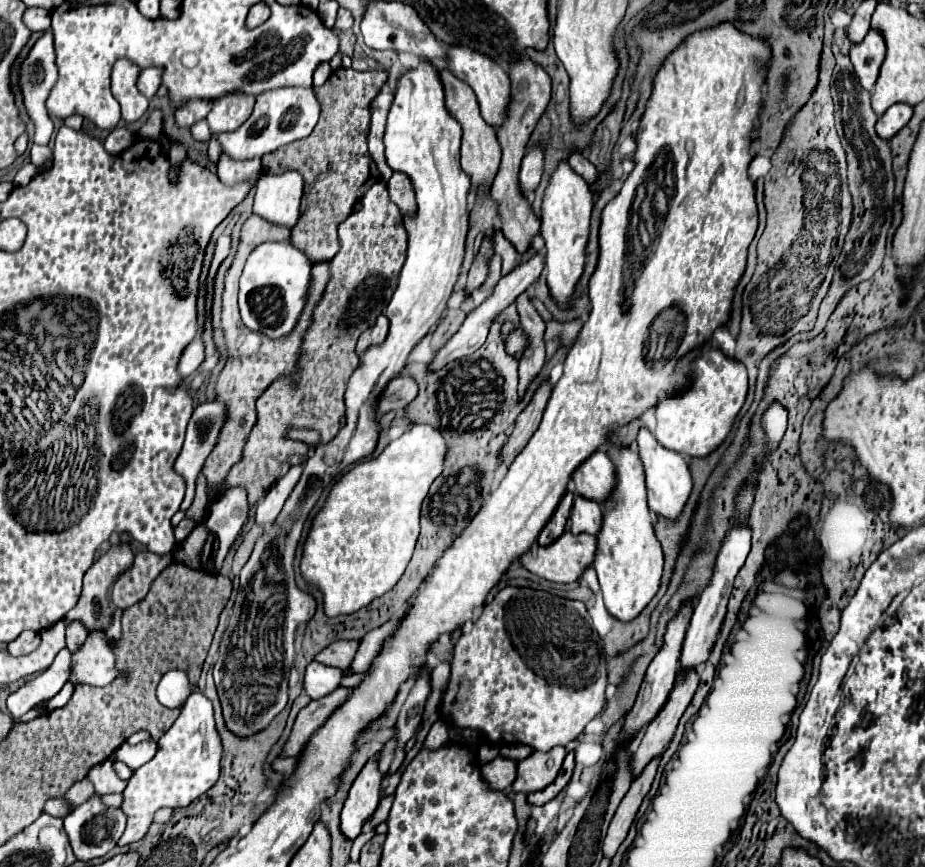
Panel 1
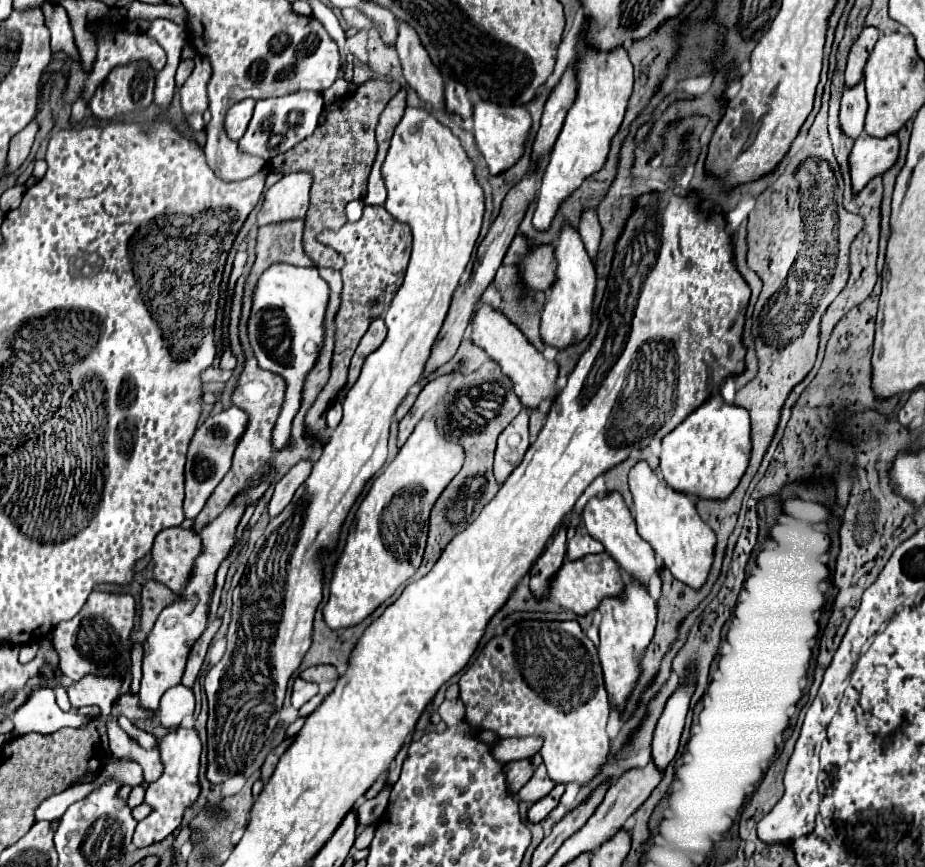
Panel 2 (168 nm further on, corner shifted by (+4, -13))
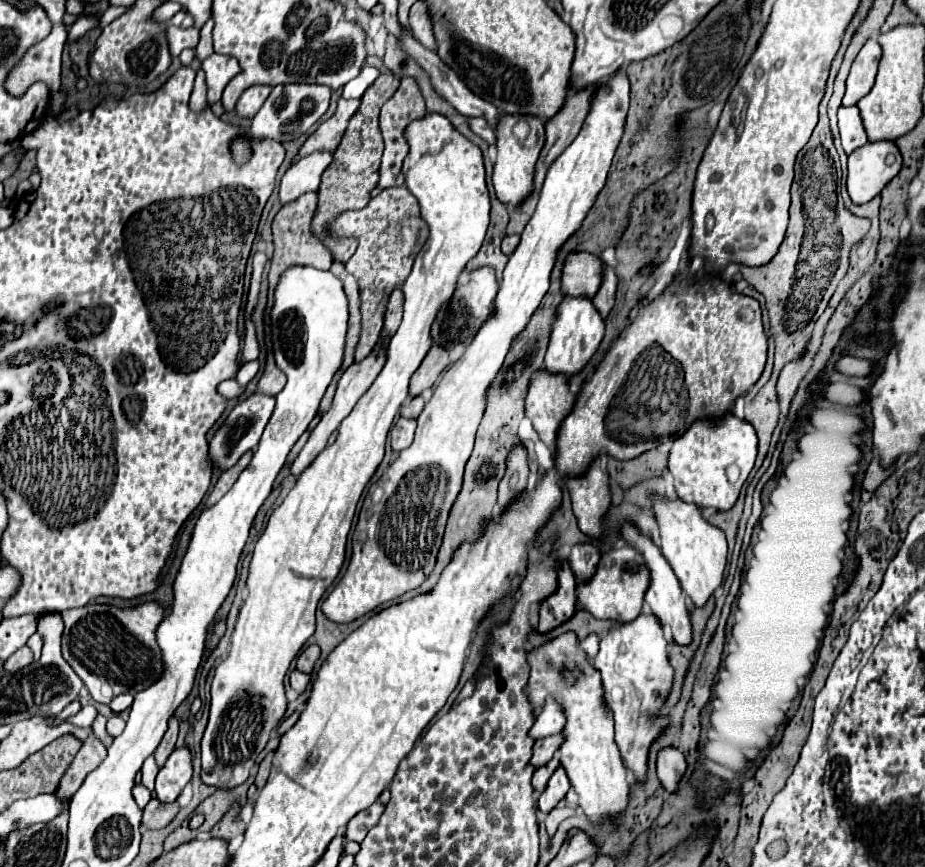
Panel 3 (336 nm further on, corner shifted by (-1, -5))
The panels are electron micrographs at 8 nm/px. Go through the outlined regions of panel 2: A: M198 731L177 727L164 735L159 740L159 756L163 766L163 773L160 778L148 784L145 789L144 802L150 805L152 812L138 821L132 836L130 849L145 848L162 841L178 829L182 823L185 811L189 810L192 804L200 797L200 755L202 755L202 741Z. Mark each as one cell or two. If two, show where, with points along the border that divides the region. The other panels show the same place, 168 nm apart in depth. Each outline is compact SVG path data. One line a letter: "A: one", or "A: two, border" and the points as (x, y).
A: one

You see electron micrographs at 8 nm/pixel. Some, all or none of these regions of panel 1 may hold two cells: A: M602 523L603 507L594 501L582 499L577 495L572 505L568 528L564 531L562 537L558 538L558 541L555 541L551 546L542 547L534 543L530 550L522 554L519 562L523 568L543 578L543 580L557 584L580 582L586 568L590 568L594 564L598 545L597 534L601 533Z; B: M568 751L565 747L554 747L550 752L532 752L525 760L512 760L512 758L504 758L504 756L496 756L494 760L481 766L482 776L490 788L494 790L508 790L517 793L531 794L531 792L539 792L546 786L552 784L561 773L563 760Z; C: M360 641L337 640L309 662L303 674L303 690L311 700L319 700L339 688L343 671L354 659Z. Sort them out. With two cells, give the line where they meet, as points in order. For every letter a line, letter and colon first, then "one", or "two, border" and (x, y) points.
A: two, border (567, 529), (575, 534), (585, 532), (596, 536)
B: two, border (518, 762), (516, 776), (510, 789)
C: two, border (315, 661), (329, 665), (343, 670)

